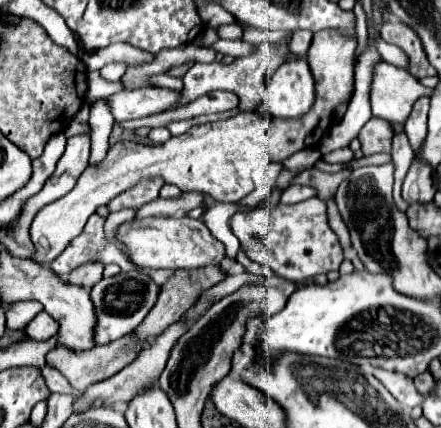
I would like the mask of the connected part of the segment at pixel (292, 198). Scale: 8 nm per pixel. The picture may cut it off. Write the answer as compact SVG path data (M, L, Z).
M289 186L279 196L279 204L297 204L312 197L317 197L317 191L311 186Z

